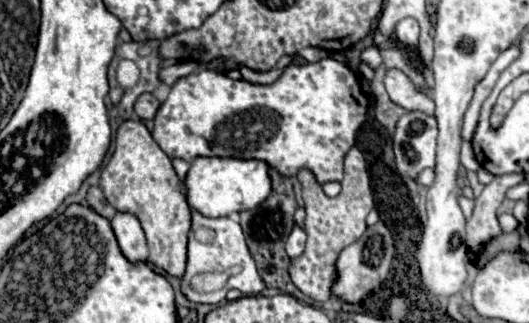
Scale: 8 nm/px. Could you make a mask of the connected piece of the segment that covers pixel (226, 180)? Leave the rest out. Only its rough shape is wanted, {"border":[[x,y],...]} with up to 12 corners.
{"border":[[196,158],[188,206],[220,218],[270,194],[268,164]]}

